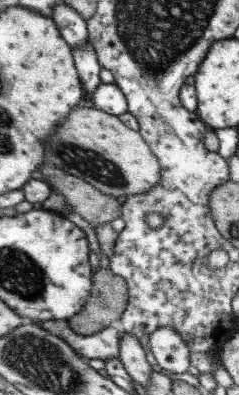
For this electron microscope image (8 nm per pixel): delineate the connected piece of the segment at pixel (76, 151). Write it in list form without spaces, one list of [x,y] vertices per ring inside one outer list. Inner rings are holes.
[[[91,104],[74,109],[70,121],[66,121],[66,125],[62,127],[62,133],[58,133],[58,137],[52,137],[50,143],[44,143],[44,149],[46,149],[46,162],[54,164],[72,176],[81,177],[102,190],[102,193],[114,197],[120,195],[132,197],[147,193],[162,179],[161,162],[150,148],[150,144],[145,141],[145,137],[139,131],[126,127],[117,116],[94,108]]]

